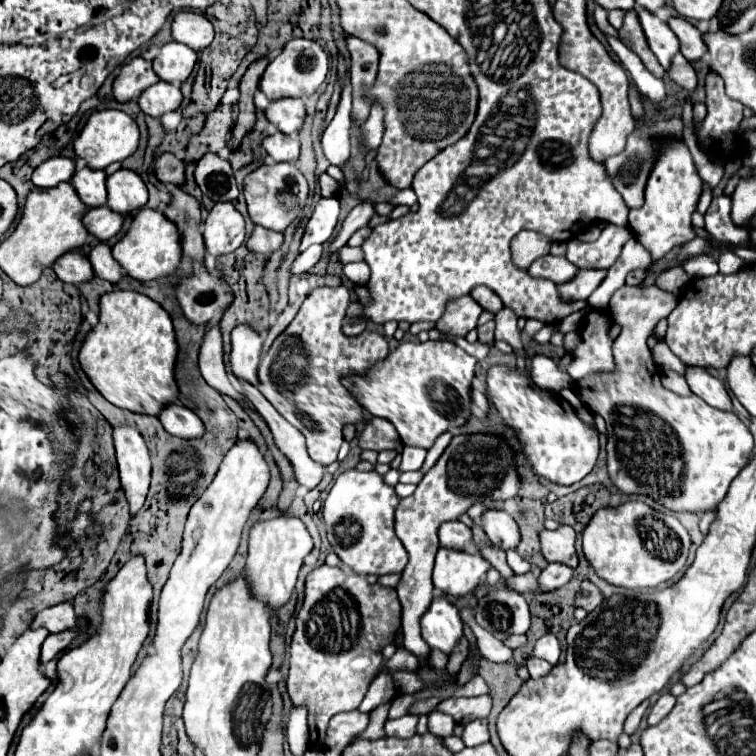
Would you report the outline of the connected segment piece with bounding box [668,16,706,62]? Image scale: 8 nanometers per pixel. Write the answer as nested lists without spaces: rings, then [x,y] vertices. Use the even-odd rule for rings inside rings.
[[[670,18],[668,20],[668,26],[672,32],[676,32],[678,36],[678,42],[680,42],[680,54],[694,62],[694,60],[700,60],[706,52],[706,46],[702,42],[702,32],[698,28],[694,28],[688,20],[684,18]]]

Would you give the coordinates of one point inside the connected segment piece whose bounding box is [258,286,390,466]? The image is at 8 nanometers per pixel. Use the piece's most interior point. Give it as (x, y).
(300, 376)

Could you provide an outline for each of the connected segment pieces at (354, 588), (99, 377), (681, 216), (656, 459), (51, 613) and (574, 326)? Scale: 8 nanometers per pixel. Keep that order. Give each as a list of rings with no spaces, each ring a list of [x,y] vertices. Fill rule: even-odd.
[[[322,564],[306,576],[306,596],[304,604],[296,616],[296,630],[290,642],[290,672],[286,678],[288,694],[294,704],[308,706],[308,726],[310,744],[320,748],[326,736],[328,720],[338,712],[356,710],[380,670],[384,658],[382,648],[390,644],[394,630],[400,622],[400,602],[394,588],[384,588],[380,584],[368,584],[358,574],[346,574],[338,566]]]
[[[112,290],[108,294],[100,296],[100,318],[98,324],[86,334],[80,350],[78,350],[78,362],[80,370],[88,376],[92,386],[114,406],[138,412],[138,414],[150,414],[158,416],[158,412],[172,400],[178,398],[178,386],[174,380],[174,362],[176,362],[176,340],[174,340],[174,328],[172,320],[166,314],[164,308],[158,306],[152,298],[134,292],[134,290]]]
[[[662,140],[658,152],[660,156],[646,184],[646,202],[642,208],[630,210],[628,216],[630,232],[650,252],[652,262],[664,258],[674,246],[686,244],[696,238],[696,232],[692,228],[692,214],[696,210],[704,186],[684,142]]]
[[[624,286],[610,298],[610,312],[616,324],[622,326],[620,336],[614,340],[616,370],[590,374],[580,382],[574,382],[574,394],[592,412],[606,418],[608,426],[608,476],[612,484],[624,494],[646,494],[658,504],[674,512],[706,512],[716,510],[724,500],[730,482],[752,458],[754,440],[750,430],[738,420],[736,414],[708,406],[698,396],[678,396],[662,386],[658,366],[652,360],[652,352],[646,344],[656,324],[666,318],[678,304],[678,298],[658,286]]]
[[[64,602],[64,604],[56,604],[56,606],[42,610],[40,614],[36,614],[30,628],[46,628],[50,634],[76,628],[76,616],[74,616],[72,604]]]
[[[588,306],[584,310],[575,312],[571,314],[570,316],[567,316],[566,318],[562,319],[558,326],[558,331],[560,331],[563,334],[567,334],[570,331],[577,330],[579,328],[579,323],[590,312],[591,307]]]

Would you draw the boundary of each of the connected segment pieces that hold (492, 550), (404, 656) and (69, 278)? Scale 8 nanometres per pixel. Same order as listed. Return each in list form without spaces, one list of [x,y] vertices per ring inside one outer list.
[[[482,544],[480,546],[480,554],[494,566],[494,568],[498,568],[498,572],[504,576],[504,578],[510,578],[510,576],[514,576],[514,572],[508,568],[508,564],[506,564],[506,554],[504,554],[504,550],[500,550],[500,546],[496,546],[496,544]]]
[[[398,648],[396,654],[394,654],[390,660],[386,660],[386,668],[388,668],[388,670],[416,672],[416,666],[420,666],[420,660],[418,660],[412,652],[408,652],[408,650],[404,650],[404,648]]]
[[[80,252],[62,254],[62,258],[58,262],[54,262],[52,268],[54,268],[56,276],[66,284],[82,284],[82,282],[90,282],[94,278],[88,258]]]

